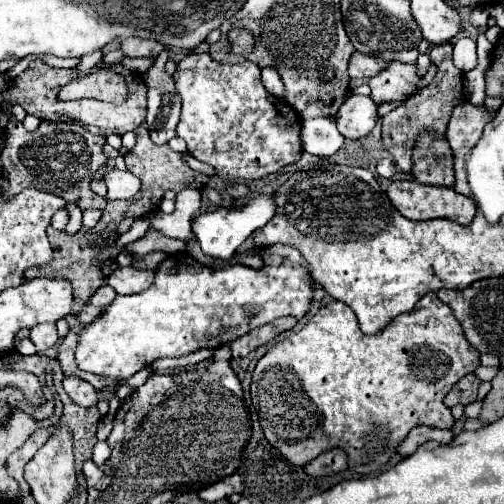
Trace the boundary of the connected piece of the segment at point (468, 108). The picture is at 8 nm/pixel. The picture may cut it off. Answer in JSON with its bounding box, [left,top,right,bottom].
[446,101,494,195]

